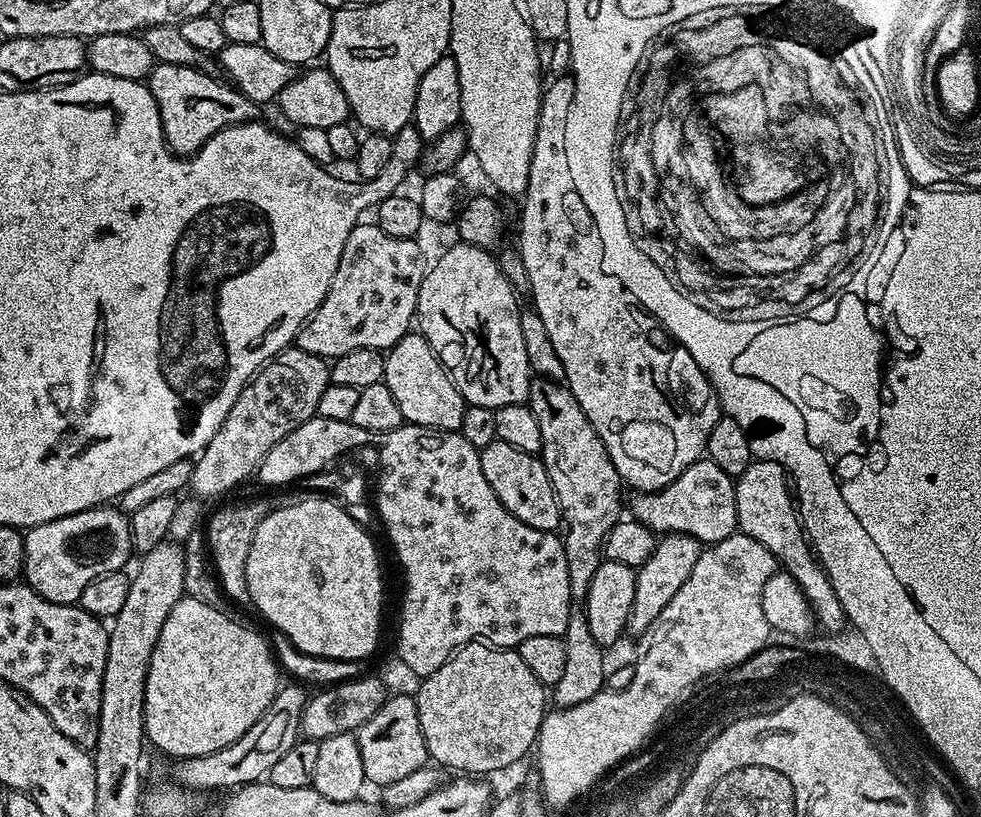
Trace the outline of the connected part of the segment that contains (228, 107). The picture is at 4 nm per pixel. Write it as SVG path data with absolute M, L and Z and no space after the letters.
M157 63L146 81L158 106L164 140L177 156L197 152L214 134L235 124L257 119L258 106L231 83L215 80L197 67Z

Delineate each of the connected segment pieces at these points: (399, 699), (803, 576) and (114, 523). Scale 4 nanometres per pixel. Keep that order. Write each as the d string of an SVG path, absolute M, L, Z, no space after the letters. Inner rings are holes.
M415 695L392 696L385 699L383 706L355 733L358 750L362 750L362 770L369 785L383 786L414 774L414 770L429 763L426 738L422 738L422 726L418 722L418 706Z
M753 459L751 463L741 476L735 477L737 529L743 535L754 538L754 542L762 542L762 546L770 550L777 565L782 566L783 571L789 572L794 582L800 584L821 629L825 628L828 634L844 630L846 617L842 602L838 602L838 594L834 594L834 586L830 586L828 576L820 567L800 522L800 513L794 503L794 492L785 465L779 459Z
M101 506L87 508L78 514L70 514L66 518L54 518L54 522L42 522L38 526L27 529L24 538L24 571L23 579L42 598L59 604L76 604L82 590L90 586L94 578L102 574L121 571L131 556L134 556L132 546L132 521L116 506Z

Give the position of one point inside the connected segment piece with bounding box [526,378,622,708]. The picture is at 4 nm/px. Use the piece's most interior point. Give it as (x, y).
(587, 485)

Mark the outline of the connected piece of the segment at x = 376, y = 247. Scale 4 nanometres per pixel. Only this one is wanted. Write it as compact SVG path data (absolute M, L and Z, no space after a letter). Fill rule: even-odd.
M361 222L350 230L334 282L318 310L300 327L295 347L329 362L350 350L387 350L408 335L414 324L418 290L426 263L415 239L391 237L376 222Z

